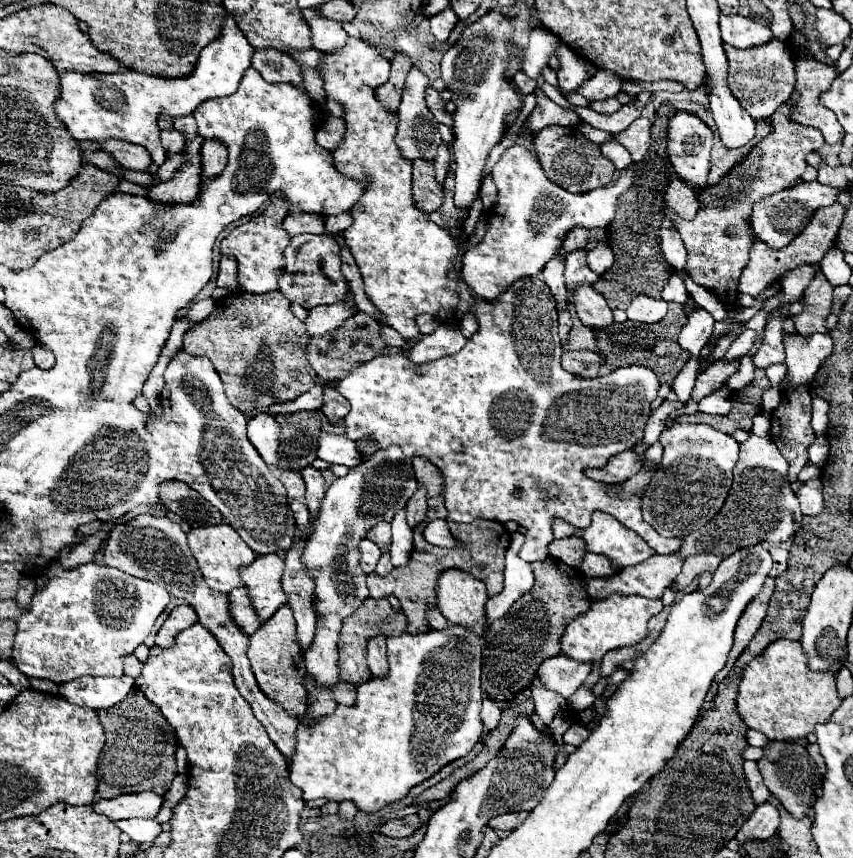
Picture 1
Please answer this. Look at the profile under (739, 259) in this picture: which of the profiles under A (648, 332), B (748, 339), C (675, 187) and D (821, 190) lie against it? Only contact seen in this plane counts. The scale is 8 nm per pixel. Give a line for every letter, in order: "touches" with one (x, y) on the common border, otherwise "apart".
A: apart
B: apart
C: touches (679, 214)
D: touches (758, 201)

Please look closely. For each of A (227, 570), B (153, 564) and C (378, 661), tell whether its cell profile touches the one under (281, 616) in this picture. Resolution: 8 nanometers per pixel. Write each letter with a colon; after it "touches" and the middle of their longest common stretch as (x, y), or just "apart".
A: apart
B: touches (258, 683)
C: apart

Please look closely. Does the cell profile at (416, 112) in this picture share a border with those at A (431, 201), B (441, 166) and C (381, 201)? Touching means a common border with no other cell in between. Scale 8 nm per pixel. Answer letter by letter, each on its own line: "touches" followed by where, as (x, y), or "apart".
A: touches (423, 159)
B: touches (437, 150)
C: touches (396, 143)

